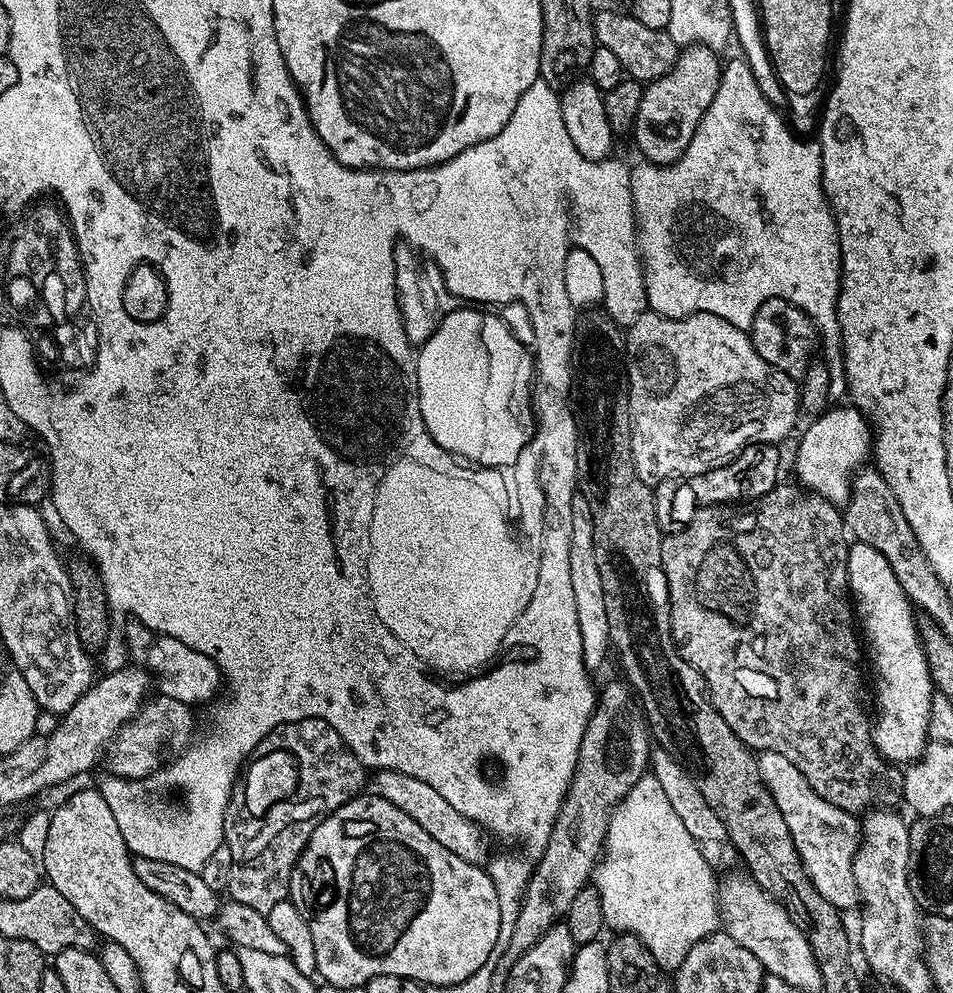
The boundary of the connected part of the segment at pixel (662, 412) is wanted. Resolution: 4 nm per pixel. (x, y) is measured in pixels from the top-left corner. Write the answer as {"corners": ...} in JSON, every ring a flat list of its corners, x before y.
{"corners":[[645,310,632,324,627,325,626,339,624,342,623,355,626,357,626,375,628,378,628,409,632,415,632,453,634,454,634,470,638,470,638,478,642,482,659,486,664,480,669,478,691,478,701,476,707,472,714,472,717,468,731,464,733,458,740,454,744,448,749,446,776,446,784,440,792,431,795,433,796,415,801,415,800,390,797,381,770,366,754,350,751,335,745,329,734,326,718,314,706,314,705,312,695,312,686,318,666,318,657,312]]}

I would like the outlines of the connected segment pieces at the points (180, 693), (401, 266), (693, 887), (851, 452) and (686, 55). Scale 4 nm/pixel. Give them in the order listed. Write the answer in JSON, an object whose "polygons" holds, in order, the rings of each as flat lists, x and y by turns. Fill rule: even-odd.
{"polygons":[[[132,622,133,624,125,630,124,636,128,639,128,652,133,656,135,663,141,668,148,669,149,673,154,677,154,684,158,687,159,695,169,696,170,698,178,698,178,702,189,706,197,706,196,704,207,705,209,702,217,699,218,693,222,688,222,673,220,667,212,661,206,654,202,654,197,648,186,646,186,642,178,642,178,638,170,638,169,636,161,636,147,628,142,623]],[[400,242,396,246,396,300,400,304,400,314,402,316,402,326,406,330,408,341,426,342,430,334,441,322,456,309,456,293,449,290,444,281,444,275,440,272,440,267,434,261,425,258,421,253,408,247,407,243]],[[645,774,630,790,628,799,613,807,612,816,608,819,608,825,608,833,604,839,602,862,597,863,594,869,594,887,598,890,598,894,604,903,602,914,604,915,605,925,607,925,609,929,613,928,611,931,616,934,623,930,626,930,630,934,634,934,650,951,652,951,661,969,673,969,677,962,684,957,684,954,690,950,692,944,697,944,700,939,706,938,711,932,715,932,721,927,721,922,718,917,720,913,720,902,718,899,717,873,710,870,706,858,700,856,698,846,692,841,690,834,684,832,681,820,674,814,674,806,670,806,670,802,666,802,666,794,660,792,660,788,654,783,651,775]],[[855,406,848,408,829,407,822,415,815,417,811,421,809,428,804,433,801,431,800,445,796,448,796,476,795,479,807,491,814,492,816,495,830,501,837,506,848,503,848,495,852,493,852,482,858,469,865,463,867,456,874,448,874,432,868,423,868,419,860,413,860,409]],[[701,44,685,47,677,55,676,64,665,76,651,81,640,96,640,105,636,108,636,125,632,136,636,139,636,148,649,164,673,164,682,158,702,114,710,110,714,94,718,94,722,60,717,52]]]}

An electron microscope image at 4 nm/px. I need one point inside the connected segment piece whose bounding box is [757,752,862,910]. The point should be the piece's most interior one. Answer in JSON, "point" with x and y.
{"point":[826,837]}

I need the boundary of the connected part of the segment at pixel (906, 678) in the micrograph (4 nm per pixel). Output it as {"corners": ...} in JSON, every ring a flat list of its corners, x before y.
{"corners":[[853,543,848,550,846,574,850,599,854,605,854,616,862,633,863,643,866,645,866,656,867,659,868,656,872,659,872,668,876,671,876,704,880,707,880,713,877,716,875,713,872,737,876,749,884,755,885,760,896,766,907,766,912,761,920,759,924,747,930,743,928,725,932,721,934,697,932,675,920,641,918,616,912,601,902,590,898,578,894,578,894,570,890,570,890,562,886,562,886,558,882,558,882,554,874,550,874,546]]}

